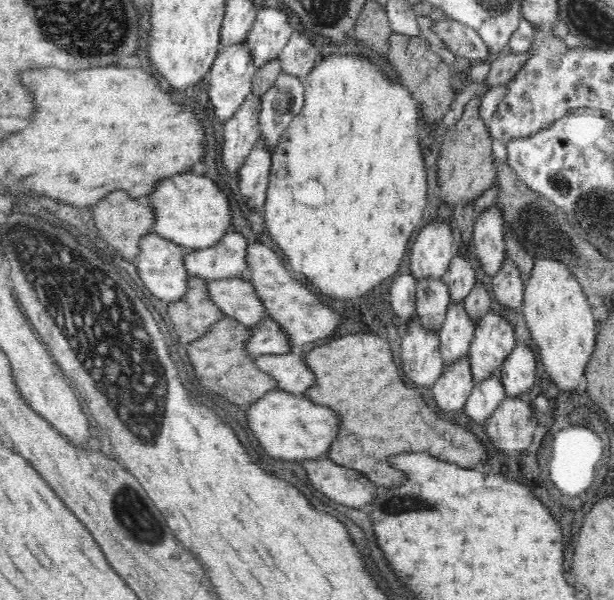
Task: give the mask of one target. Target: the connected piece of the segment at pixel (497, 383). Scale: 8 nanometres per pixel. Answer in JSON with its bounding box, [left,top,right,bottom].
[463,373,504,425]

